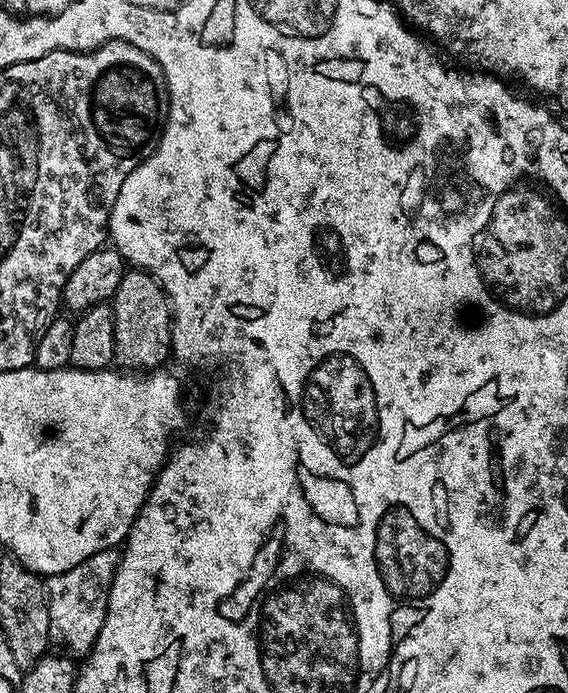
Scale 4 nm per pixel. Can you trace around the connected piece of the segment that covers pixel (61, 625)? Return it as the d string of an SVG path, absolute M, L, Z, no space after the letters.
M117 548L101 549L96 555L87 557L77 571L49 576L46 580L47 605L51 639L62 640L68 648L87 648L90 652L96 637L100 636L103 615L108 607L110 577L116 573L121 551Z

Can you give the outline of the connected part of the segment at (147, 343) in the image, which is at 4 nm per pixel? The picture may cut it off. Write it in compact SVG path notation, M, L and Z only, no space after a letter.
M140 269L125 271L110 307L115 318L115 363L132 372L155 371L166 358L172 347L171 304L165 298L163 285L157 283L148 272Z

